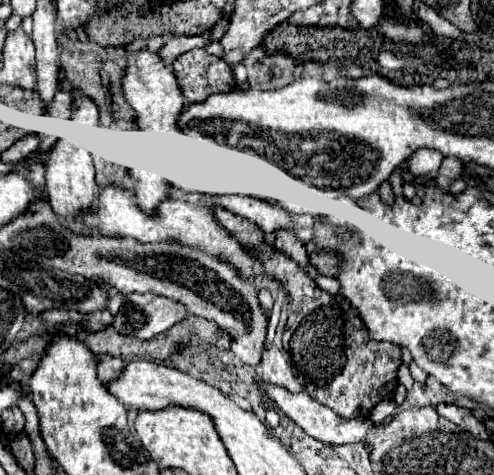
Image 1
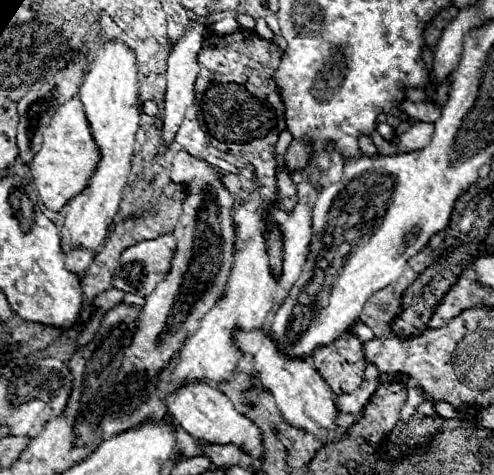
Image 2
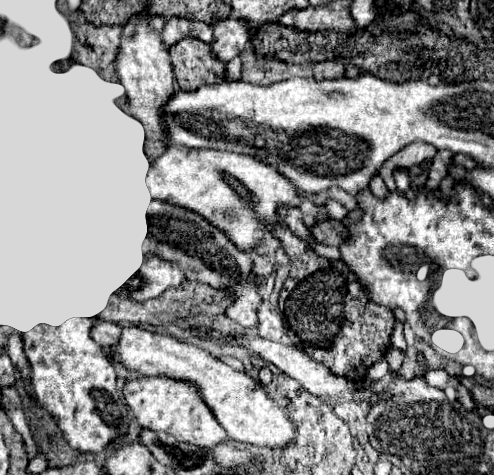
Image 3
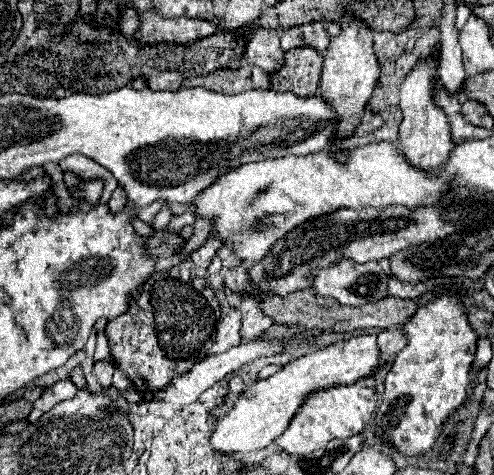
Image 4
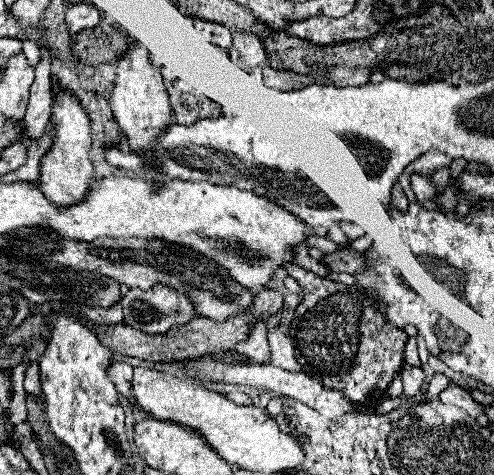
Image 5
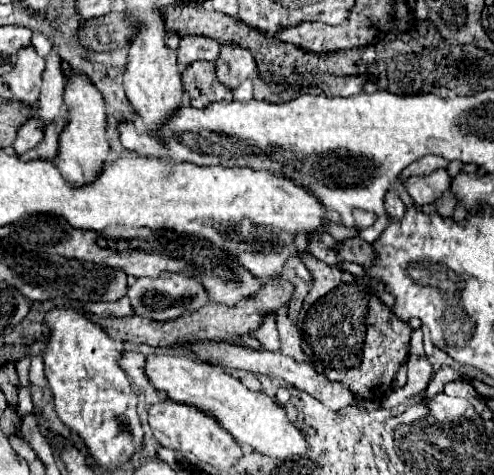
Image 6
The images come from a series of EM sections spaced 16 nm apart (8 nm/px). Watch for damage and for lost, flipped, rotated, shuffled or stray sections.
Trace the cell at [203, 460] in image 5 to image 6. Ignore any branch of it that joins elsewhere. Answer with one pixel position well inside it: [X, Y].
[177, 426]

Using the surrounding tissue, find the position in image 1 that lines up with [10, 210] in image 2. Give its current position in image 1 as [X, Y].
[108, 456]

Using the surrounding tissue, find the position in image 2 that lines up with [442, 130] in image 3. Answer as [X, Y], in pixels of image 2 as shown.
[451, 133]

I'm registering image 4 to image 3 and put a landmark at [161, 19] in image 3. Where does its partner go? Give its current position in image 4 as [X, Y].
[331, 26]

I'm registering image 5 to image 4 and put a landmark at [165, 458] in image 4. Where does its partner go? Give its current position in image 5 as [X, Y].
[355, 470]

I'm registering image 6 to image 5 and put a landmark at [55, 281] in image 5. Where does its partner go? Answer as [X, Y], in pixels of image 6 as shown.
[59, 276]

